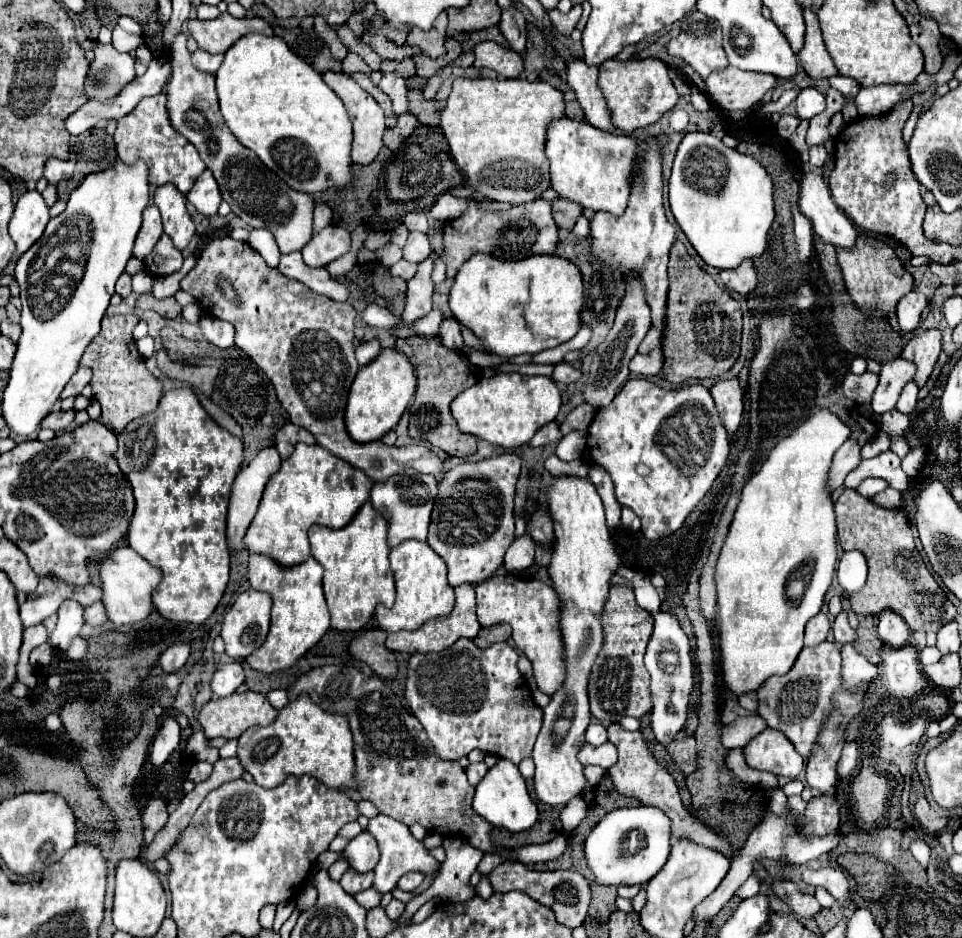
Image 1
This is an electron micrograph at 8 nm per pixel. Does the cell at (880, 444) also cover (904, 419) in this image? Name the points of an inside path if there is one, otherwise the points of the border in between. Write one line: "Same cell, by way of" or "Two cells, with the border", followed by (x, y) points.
Two cells, with the border (880, 430), (884, 431), (888, 435), (890, 439), (890, 450)

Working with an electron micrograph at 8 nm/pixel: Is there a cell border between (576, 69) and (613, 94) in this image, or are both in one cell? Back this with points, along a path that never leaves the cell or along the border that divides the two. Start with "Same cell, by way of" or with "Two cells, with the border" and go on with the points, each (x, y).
Two cells, with the border (599, 67), (597, 83), (610, 111), (611, 121), (617, 128), (617, 131)

